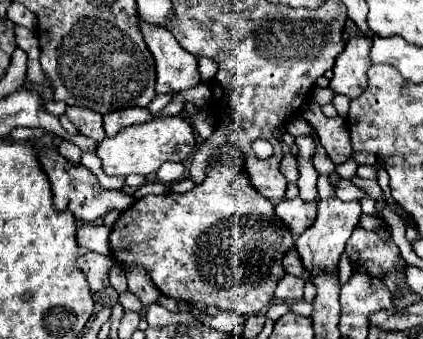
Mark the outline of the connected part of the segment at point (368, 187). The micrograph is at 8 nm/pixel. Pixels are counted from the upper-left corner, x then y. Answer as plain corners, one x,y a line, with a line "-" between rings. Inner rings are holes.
354,176
352,182
354,182
356,186
360,186
372,200
382,200
382,198
384,198
384,192
382,192
382,188
380,188
380,184
378,184
376,180
362,180
362,178

